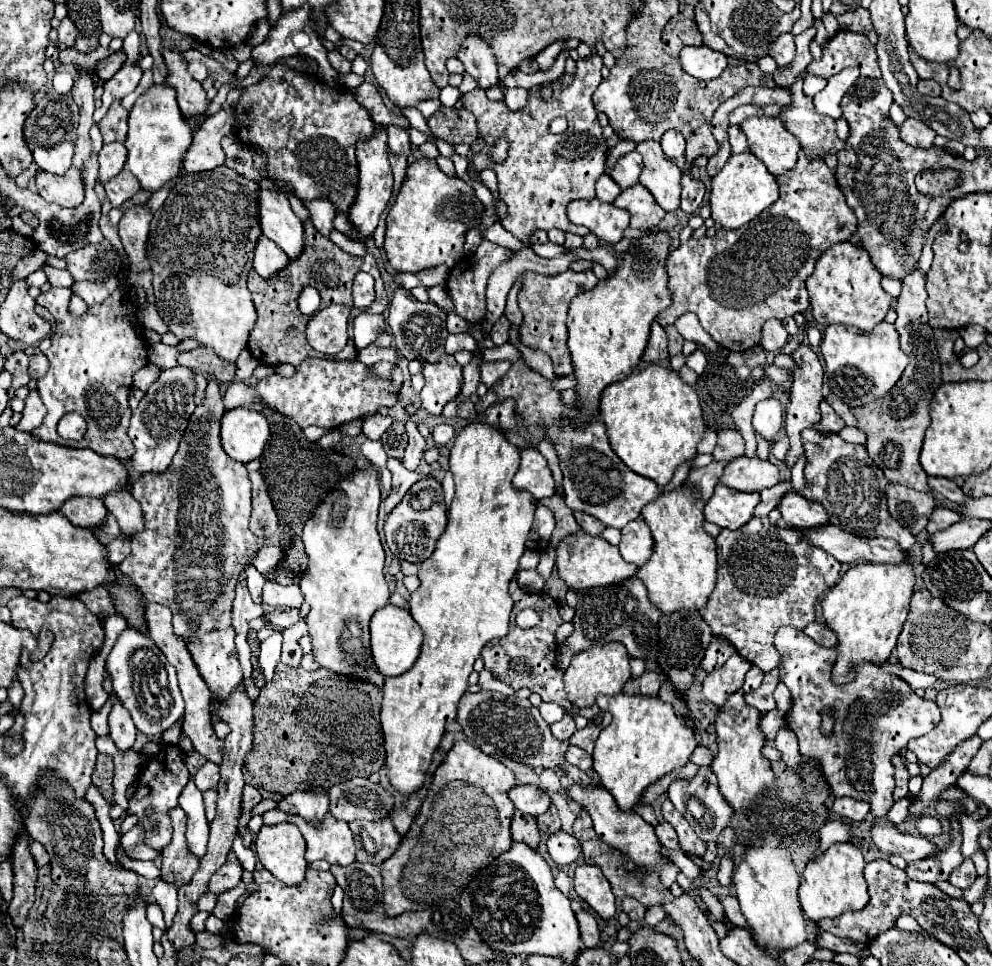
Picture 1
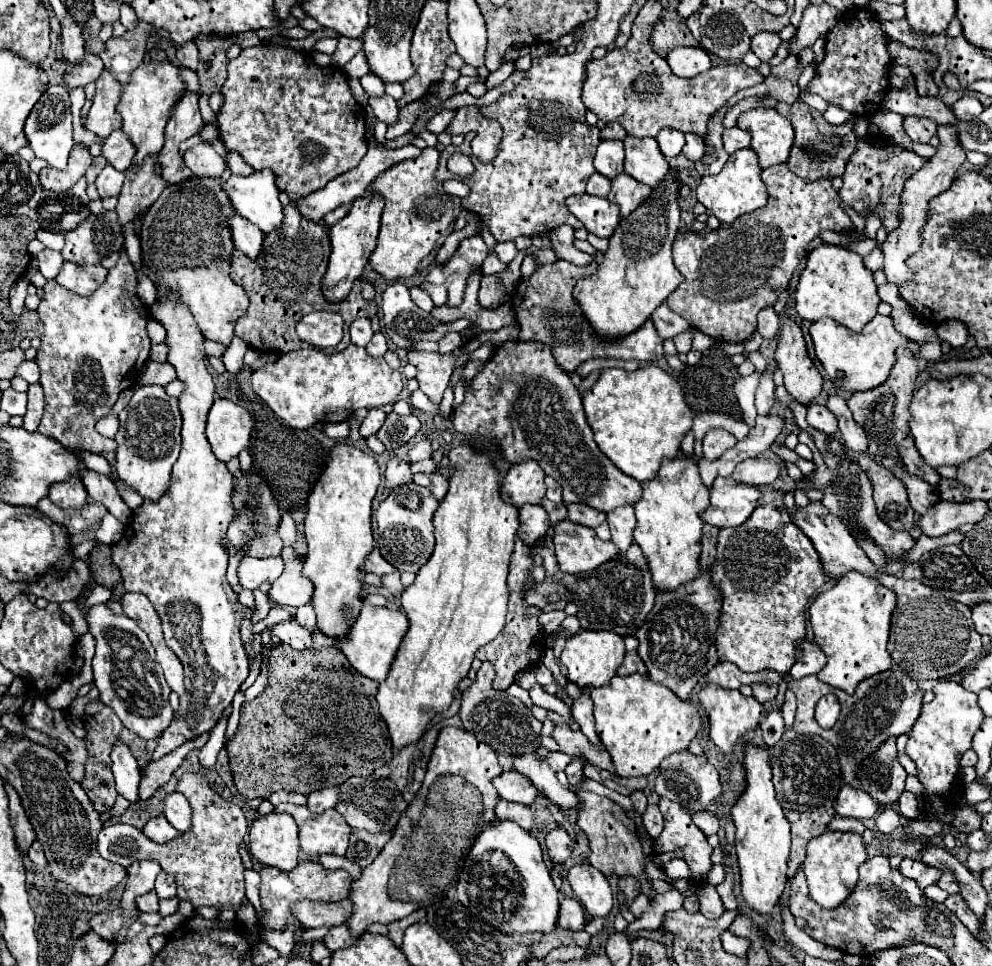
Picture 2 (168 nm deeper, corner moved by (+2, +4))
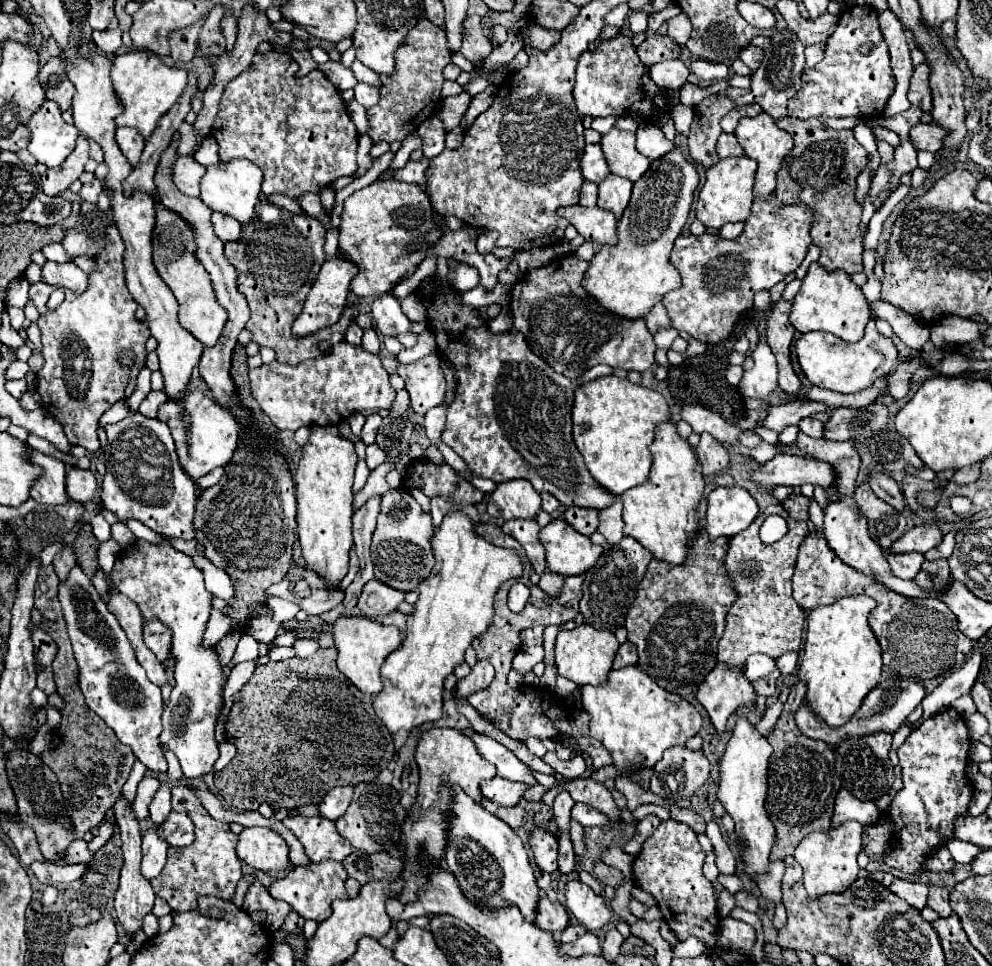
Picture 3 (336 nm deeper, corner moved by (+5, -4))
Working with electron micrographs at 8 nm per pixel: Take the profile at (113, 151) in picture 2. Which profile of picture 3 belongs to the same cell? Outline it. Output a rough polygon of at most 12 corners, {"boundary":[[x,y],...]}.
{"boundary":[[120,126],[116,130],[122,154],[136,166],[144,136],[138,130]]}

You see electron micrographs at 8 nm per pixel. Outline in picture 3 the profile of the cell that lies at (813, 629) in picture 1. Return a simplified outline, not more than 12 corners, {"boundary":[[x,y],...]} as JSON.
{"boundary":[[792,684],[768,734],[770,860],[828,830],[840,790],[834,752],[800,732]]}

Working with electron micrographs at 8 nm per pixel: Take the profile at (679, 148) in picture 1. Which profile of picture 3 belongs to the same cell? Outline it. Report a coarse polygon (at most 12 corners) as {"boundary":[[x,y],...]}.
{"boundary":[[652,124],[636,130],[636,150],[650,160],[670,152],[674,144]]}

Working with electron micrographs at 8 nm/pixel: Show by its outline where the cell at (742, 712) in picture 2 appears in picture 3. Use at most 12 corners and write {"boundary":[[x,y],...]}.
{"boundary":[[718,662],[698,686],[718,734],[756,694],[742,666]]}

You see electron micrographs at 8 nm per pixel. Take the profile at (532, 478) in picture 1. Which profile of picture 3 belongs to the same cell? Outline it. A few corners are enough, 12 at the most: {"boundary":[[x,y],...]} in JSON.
{"boundary":[[508,480],[488,496],[500,520],[534,518],[540,494],[526,480]]}

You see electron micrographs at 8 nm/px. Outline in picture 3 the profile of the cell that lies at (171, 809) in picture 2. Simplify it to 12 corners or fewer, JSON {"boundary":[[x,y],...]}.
{"boundary":[[170,786],[156,790],[148,810],[154,824],[170,814]]}

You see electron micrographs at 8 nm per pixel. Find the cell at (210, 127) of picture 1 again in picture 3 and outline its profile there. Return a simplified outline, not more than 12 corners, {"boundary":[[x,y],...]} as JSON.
{"boundary":[[178,156],[172,182],[186,196],[198,196],[206,172],[192,156]]}

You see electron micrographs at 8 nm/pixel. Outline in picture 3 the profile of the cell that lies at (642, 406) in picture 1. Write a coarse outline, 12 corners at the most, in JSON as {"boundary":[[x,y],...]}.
{"boundary":[[618,376],[574,392],[572,438],[610,494],[646,482],[666,400]]}

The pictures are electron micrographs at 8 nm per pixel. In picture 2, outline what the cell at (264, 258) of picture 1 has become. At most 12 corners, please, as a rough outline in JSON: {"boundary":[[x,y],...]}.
{"boundary":[[233,216],[235,248],[255,260],[265,232],[241,216]]}

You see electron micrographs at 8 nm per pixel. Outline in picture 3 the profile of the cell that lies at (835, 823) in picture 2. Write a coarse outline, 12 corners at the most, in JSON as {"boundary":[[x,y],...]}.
{"boundary":[[936,850],[926,860],[932,872],[954,874],[950,852]]}

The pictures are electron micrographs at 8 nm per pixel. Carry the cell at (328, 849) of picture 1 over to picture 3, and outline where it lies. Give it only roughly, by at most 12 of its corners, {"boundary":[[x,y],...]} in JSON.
{"boundary":[[320,816],[282,820],[302,842],[310,862],[342,862],[352,844],[332,820]]}

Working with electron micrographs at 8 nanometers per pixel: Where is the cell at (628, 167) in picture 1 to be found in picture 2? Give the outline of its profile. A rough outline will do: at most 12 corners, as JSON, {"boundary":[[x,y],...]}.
{"boundary":[[601,140],[595,170],[607,178],[623,172],[621,140]]}

